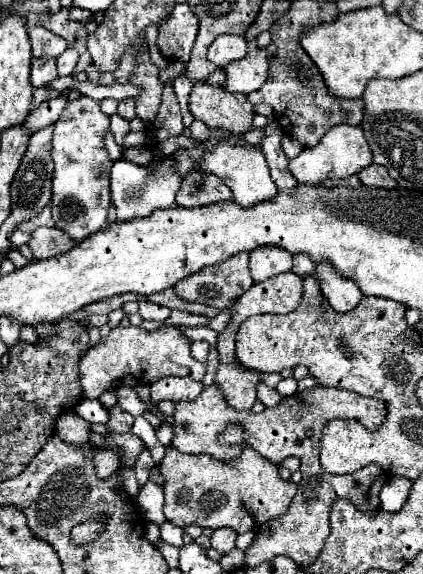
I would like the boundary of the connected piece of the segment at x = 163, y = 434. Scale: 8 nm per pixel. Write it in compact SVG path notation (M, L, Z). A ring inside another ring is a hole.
M163 422L159 430L156 431L158 440L165 446L170 446L173 438L172 426L168 422Z

